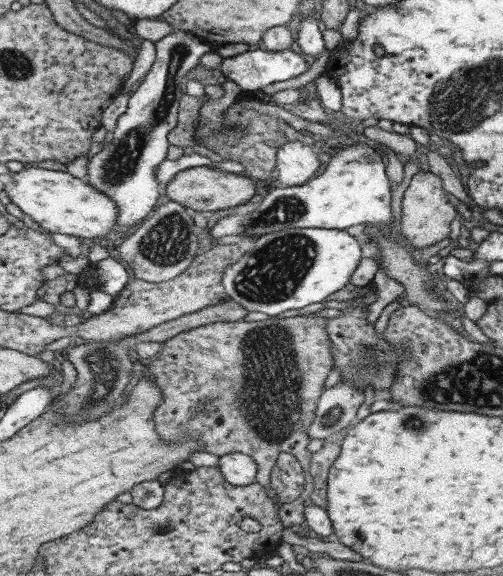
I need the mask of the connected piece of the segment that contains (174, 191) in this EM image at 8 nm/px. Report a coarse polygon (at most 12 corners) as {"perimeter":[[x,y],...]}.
{"perimeter":[[213,166],[180,171],[166,195],[214,213],[258,193],[245,174]]}

